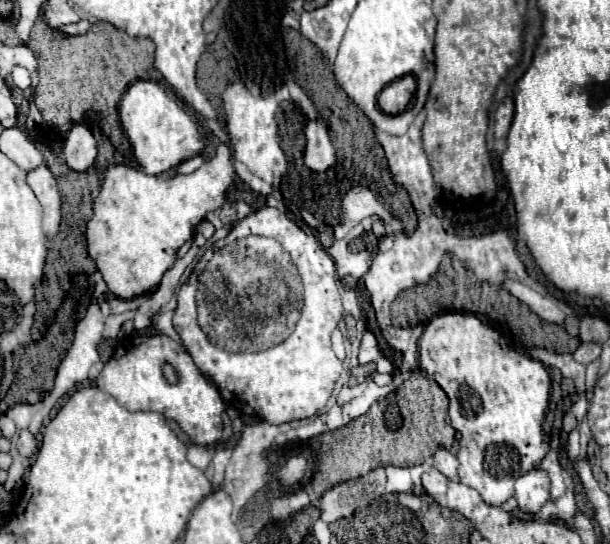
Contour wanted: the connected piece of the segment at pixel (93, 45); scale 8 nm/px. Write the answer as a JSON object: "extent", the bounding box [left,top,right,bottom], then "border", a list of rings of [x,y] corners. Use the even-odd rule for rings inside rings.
{"extent":[30,16,154,156],"border":[[[38,16],[36,24],[32,26],[30,32],[30,48],[38,58],[38,86],[34,88],[34,104],[38,106],[38,110],[42,112],[44,120],[50,126],[60,128],[60,118],[72,118],[72,122],[82,122],[88,116],[94,116],[102,134],[110,138],[110,142],[114,144],[114,148],[122,154],[122,156],[130,156],[132,148],[128,138],[122,132],[122,126],[118,122],[118,102],[122,98],[122,94],[126,92],[128,84],[132,84],[136,78],[140,78],[138,70],[150,70],[152,72],[152,54],[154,52],[154,42],[150,38],[132,38],[126,32],[114,28],[108,22],[96,22],[90,26],[90,30],[82,36],[62,36],[58,30],[54,28],[46,28],[46,22],[42,20],[42,16]],[[46,106],[52,106],[52,112],[60,112],[60,118],[46,118]]]}

